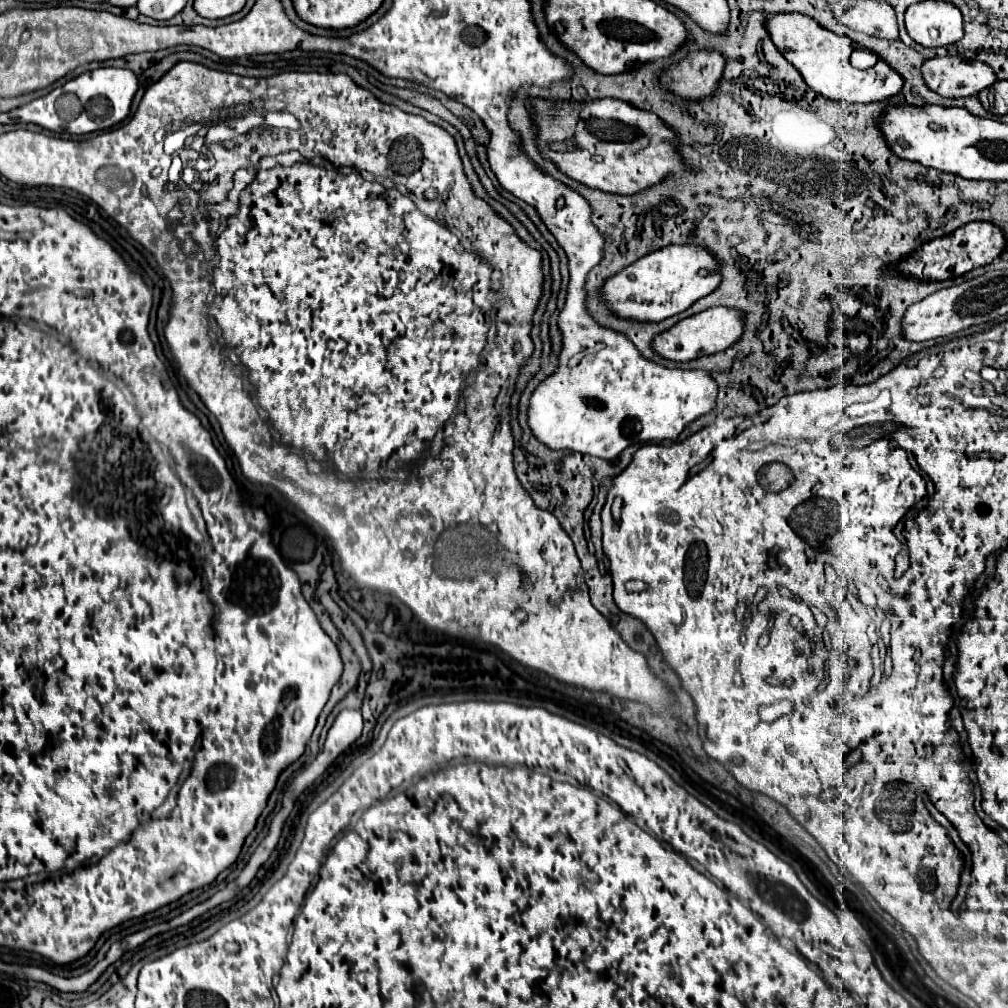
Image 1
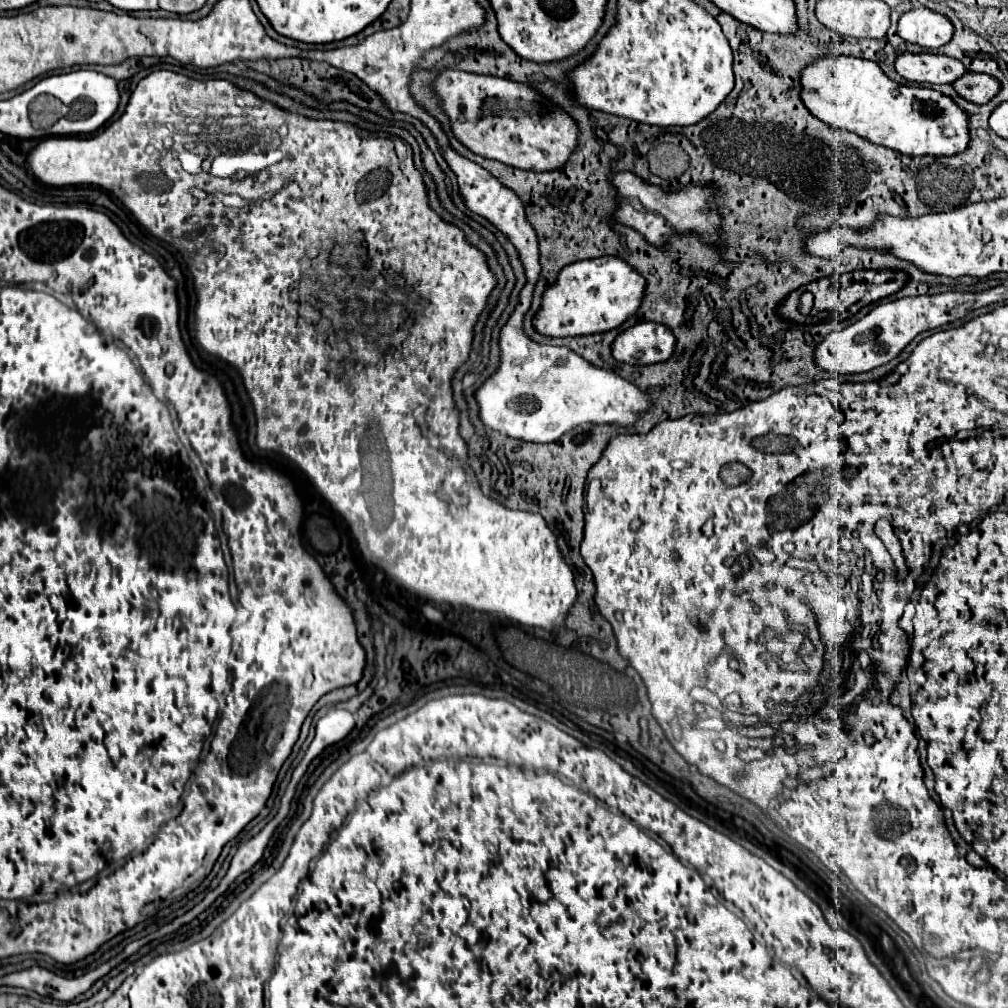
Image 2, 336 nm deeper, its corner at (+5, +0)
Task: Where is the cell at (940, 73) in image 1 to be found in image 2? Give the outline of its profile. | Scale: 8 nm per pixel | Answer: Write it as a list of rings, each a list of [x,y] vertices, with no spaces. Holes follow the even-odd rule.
[[[902,53],[896,57],[894,67],[910,83],[952,83],[966,73],[958,59],[932,53]]]

